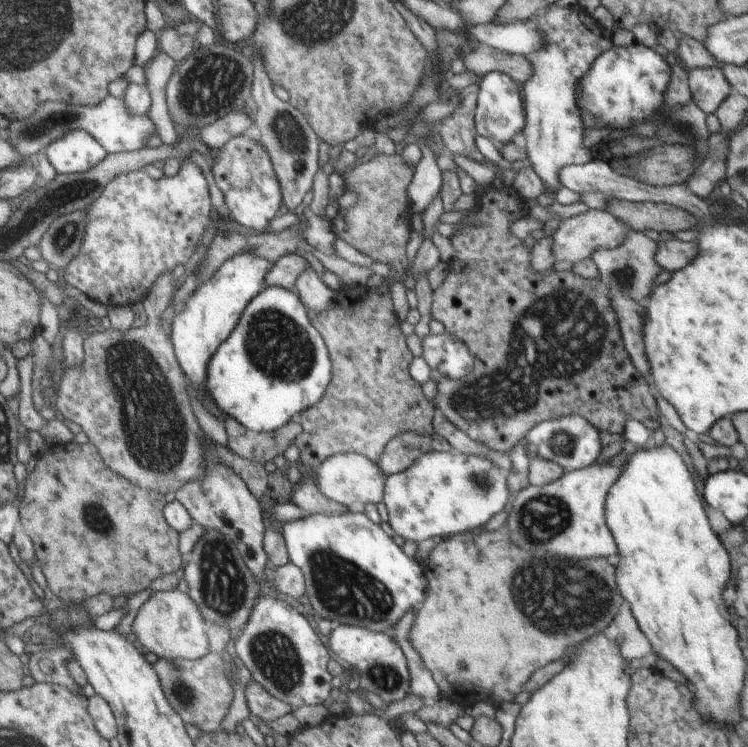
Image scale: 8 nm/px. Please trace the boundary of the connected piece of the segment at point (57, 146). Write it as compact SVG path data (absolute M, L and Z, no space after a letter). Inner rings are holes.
M73 129L55 139L45 148L46 156L54 174L82 173L100 162L108 150L85 129Z

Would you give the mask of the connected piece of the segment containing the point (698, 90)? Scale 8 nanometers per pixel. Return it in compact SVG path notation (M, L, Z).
M705 67L687 69L691 100L706 114L711 114L732 91L722 69Z

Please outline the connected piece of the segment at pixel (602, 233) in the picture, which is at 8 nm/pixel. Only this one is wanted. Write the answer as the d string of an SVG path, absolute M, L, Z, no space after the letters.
M588 209L584 213L564 219L551 234L554 261L567 260L574 264L591 256L595 249L614 249L624 242L629 231L630 228L613 213Z

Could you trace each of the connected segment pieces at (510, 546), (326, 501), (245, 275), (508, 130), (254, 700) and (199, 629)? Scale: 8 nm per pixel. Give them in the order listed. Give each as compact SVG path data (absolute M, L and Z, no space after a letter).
M479 530L477 534L471 534L471 540L465 532L449 535L447 540L435 543L429 550L421 569L427 582L425 602L417 608L408 637L424 667L429 670L440 696L464 708L479 704L479 701L489 702L495 707L505 701L513 702L513 696L521 690L533 670L561 658L565 648L574 647L580 640L602 631L624 607L614 577L614 566L609 565L605 558L549 558L535 562L527 550L515 546L507 532L501 530Z
M315 469L311 470L309 474L301 475L295 483L290 484L290 497L283 502L293 504L305 514L338 515L348 512L350 509L347 506L337 504L319 490L317 474L313 471Z
M250 252L232 254L206 281L197 286L173 318L170 337L182 370L193 388L203 390L209 398L206 384L211 357L230 335L247 303L263 289L263 278L274 262Z
M491 71L483 76L476 98L476 106L478 112L474 116L474 126L477 133L482 134L497 146L511 142L511 138L517 132L523 131L527 124L521 91L506 73Z
M249 681L244 688L248 716L266 724L291 711L290 705L271 696L258 682Z
M178 589L155 593L135 619L133 638L149 656L155 659L194 661L209 655L209 630L212 622L205 620L195 599Z

